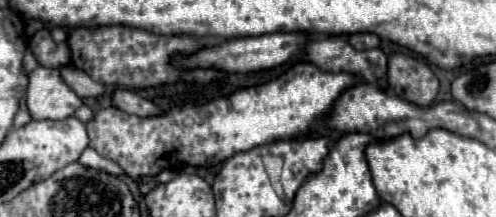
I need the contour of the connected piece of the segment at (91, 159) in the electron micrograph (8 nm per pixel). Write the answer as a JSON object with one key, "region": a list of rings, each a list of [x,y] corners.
{"region":[[[85,148],[85,150],[83,150],[83,154],[81,154],[81,158],[79,158],[79,162],[81,162],[83,166],[87,166],[87,168],[105,170],[105,172],[115,174],[115,176],[125,176],[125,174],[123,174],[123,170],[121,170],[113,160],[99,156],[93,148]]]}

